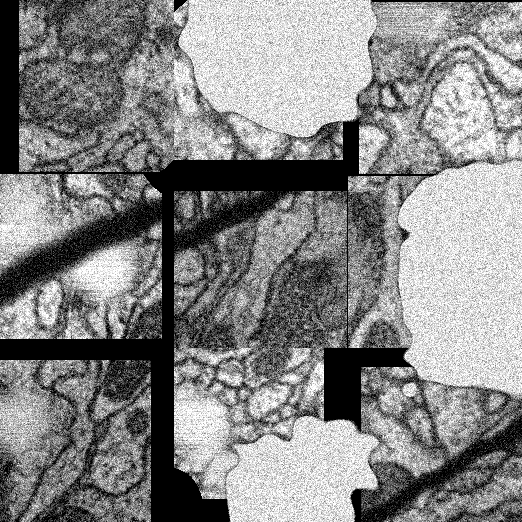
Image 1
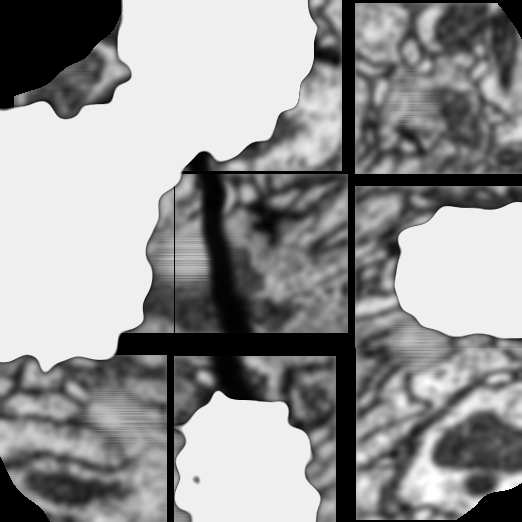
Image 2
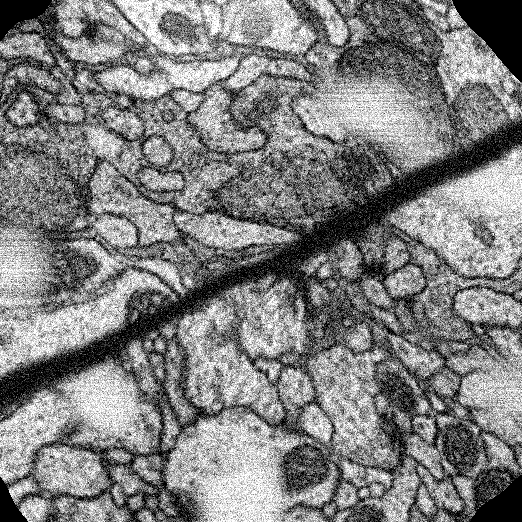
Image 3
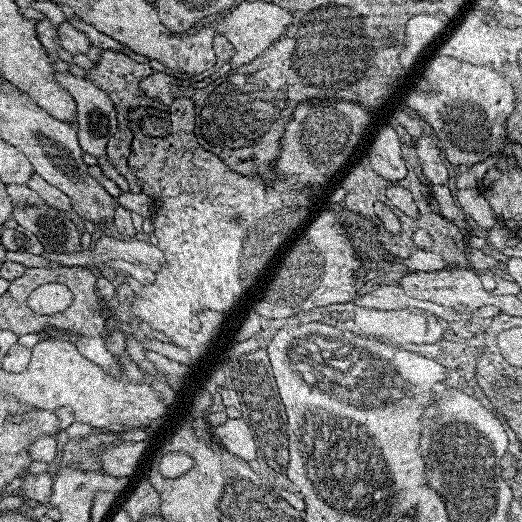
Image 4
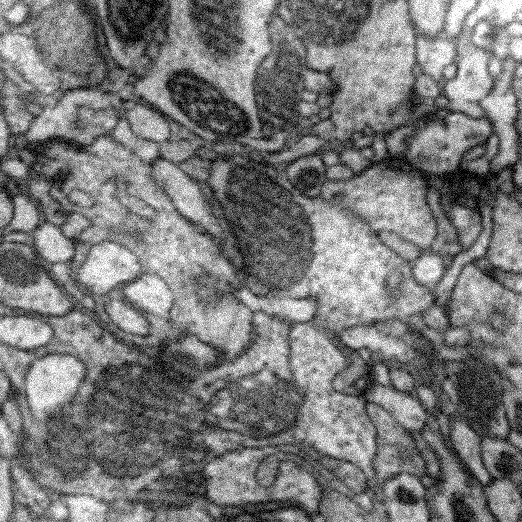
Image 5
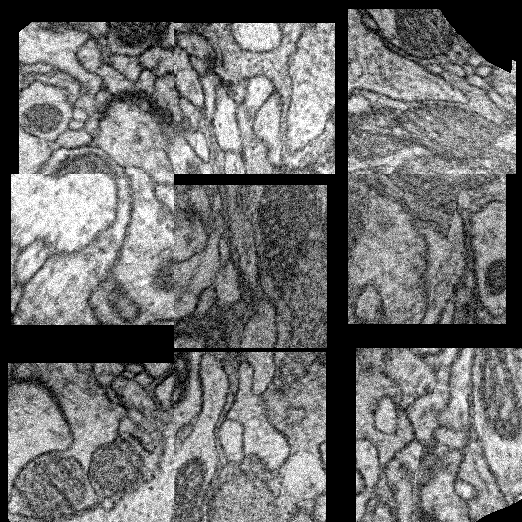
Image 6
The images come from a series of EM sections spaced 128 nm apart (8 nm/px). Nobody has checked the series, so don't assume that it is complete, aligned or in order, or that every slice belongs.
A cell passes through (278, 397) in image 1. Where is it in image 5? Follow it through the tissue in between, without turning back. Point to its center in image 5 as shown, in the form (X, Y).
(465, 441)

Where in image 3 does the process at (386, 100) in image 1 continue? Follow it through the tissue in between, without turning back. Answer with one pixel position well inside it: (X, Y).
(404, 283)

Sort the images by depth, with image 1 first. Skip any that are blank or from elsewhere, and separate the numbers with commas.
1, 6, 3, 5, 4, 2

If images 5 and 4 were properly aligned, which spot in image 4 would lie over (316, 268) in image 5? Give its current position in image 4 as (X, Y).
(236, 272)

